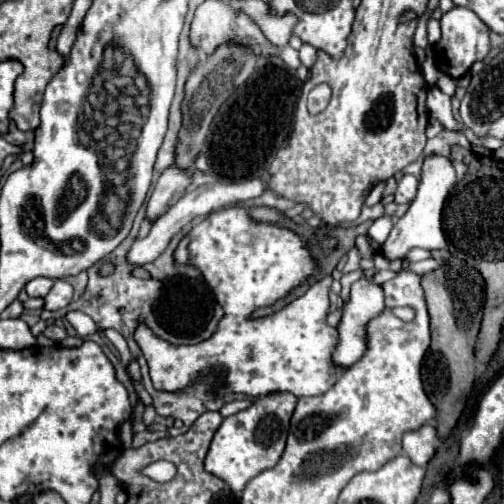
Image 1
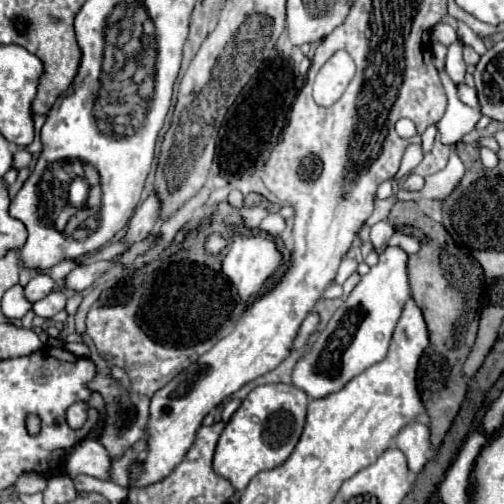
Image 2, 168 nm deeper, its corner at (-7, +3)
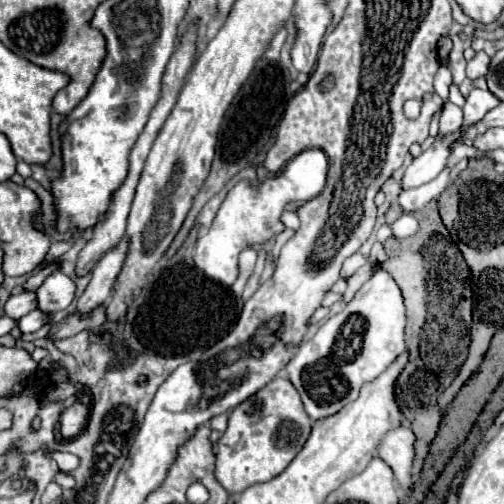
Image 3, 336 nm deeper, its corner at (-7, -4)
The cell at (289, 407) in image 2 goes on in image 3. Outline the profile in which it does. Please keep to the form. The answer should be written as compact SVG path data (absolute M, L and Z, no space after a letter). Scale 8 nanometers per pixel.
M277 376L249 400L229 412L229 426L215 444L217 482L229 492L239 494L245 488L279 476L299 454L311 434L313 422L307 416L301 396L289 378Z

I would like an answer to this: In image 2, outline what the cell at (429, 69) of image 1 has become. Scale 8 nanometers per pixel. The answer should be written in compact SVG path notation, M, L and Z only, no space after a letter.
M441 71L439 77L443 81L443 87L445 87L445 93L447 93L449 103L447 103L445 115L437 123L437 129L441 133L441 141L445 145L453 145L453 143L461 141L461 137L465 133L473 131L473 127L479 121L481 113L479 113L477 107L473 109L473 107L467 107L465 103L459 101L457 91L455 91L455 83L449 79L449 75L445 71Z

